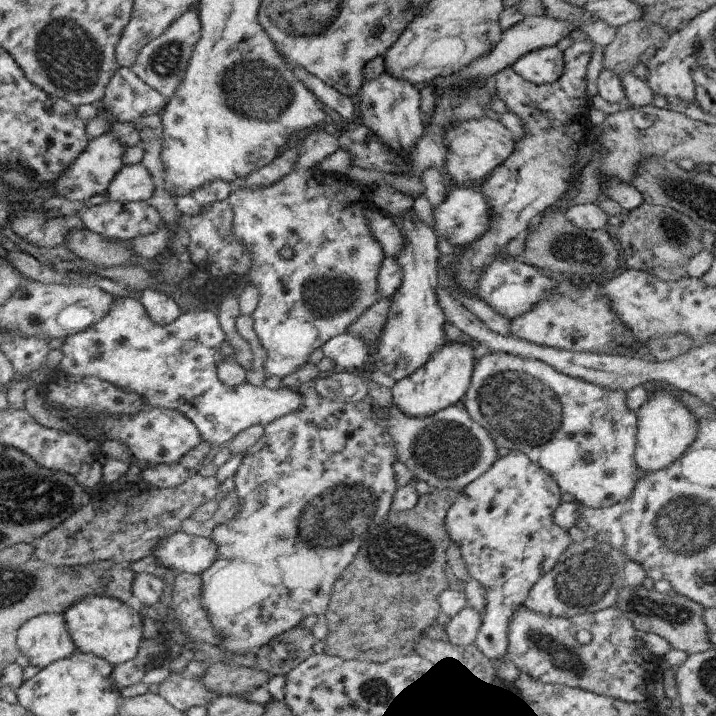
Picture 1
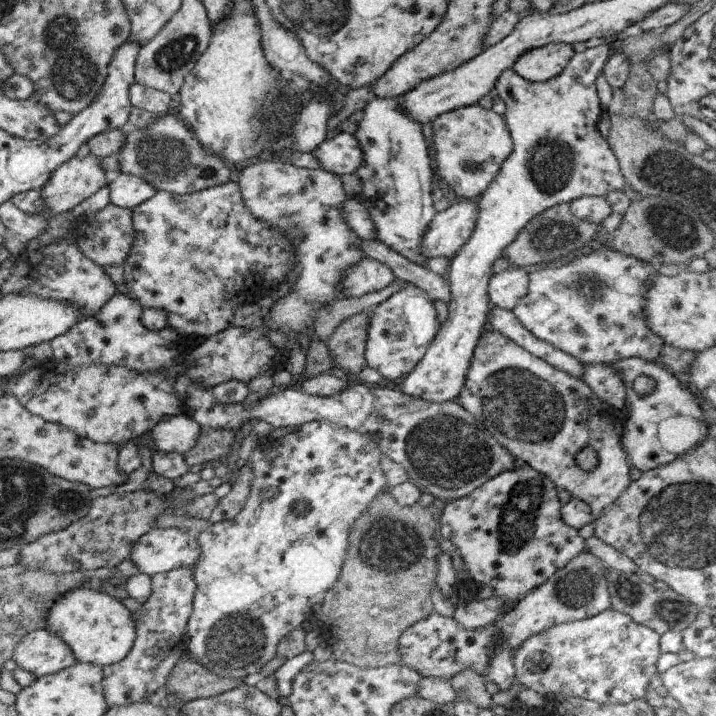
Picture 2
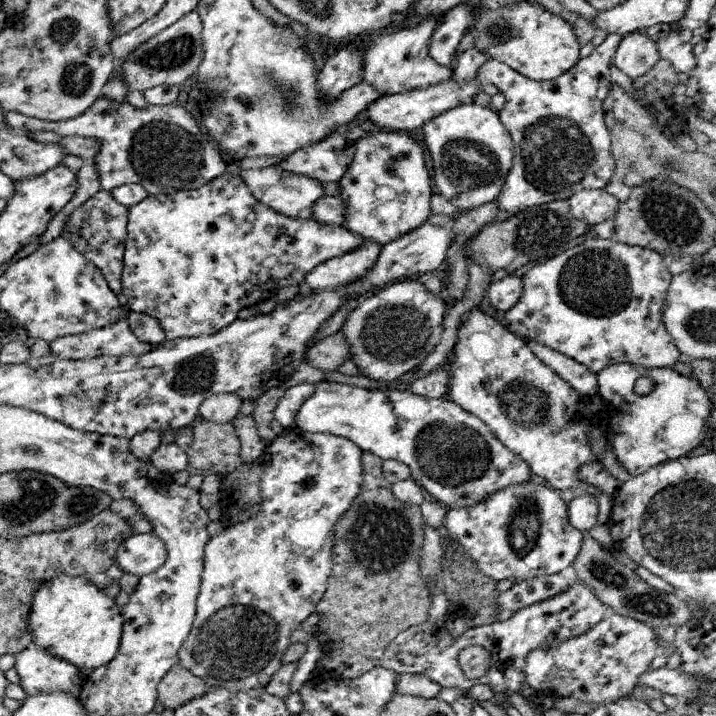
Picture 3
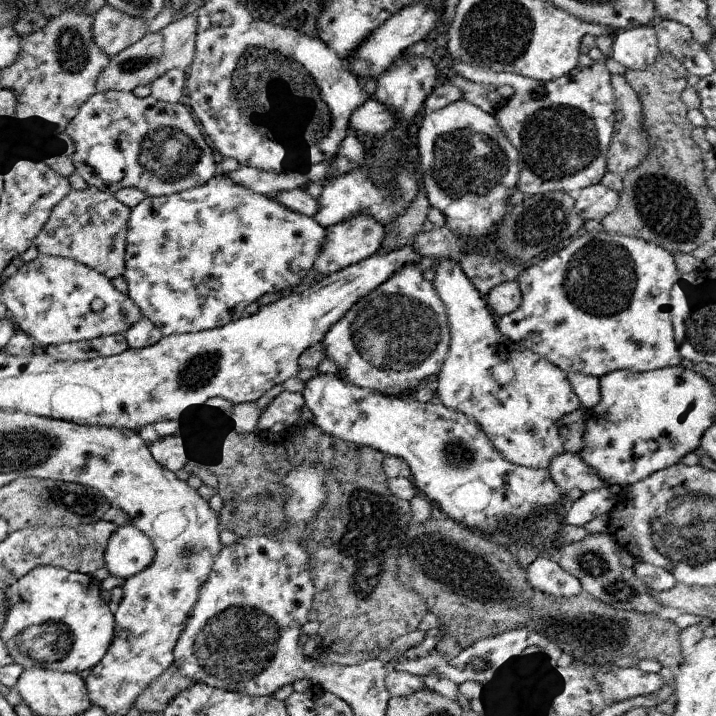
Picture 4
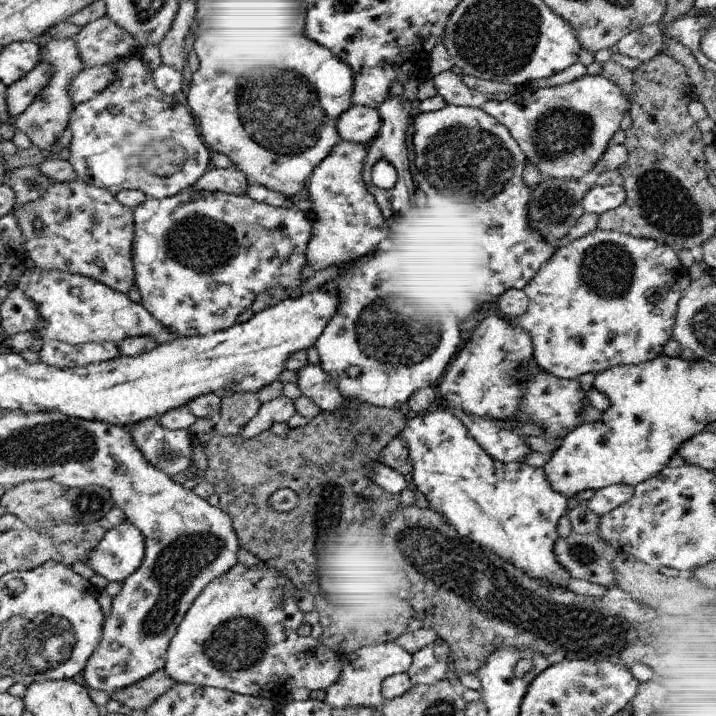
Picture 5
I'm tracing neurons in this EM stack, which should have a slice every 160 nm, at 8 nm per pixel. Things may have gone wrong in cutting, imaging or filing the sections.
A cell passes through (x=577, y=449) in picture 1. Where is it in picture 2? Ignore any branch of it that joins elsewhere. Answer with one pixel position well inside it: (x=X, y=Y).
(x=540, y=415)

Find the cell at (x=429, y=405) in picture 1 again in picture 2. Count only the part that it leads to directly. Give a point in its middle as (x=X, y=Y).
(x=557, y=155)

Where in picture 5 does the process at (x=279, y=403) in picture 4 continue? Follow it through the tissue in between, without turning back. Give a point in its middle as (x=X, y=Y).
(x=281, y=410)

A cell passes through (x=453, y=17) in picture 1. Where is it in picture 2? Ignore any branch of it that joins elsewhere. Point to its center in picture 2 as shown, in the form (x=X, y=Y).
(x=458, y=38)

